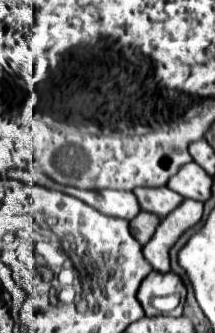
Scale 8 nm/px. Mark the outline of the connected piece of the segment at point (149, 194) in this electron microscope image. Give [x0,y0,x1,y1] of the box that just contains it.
[133,186,183,216]

